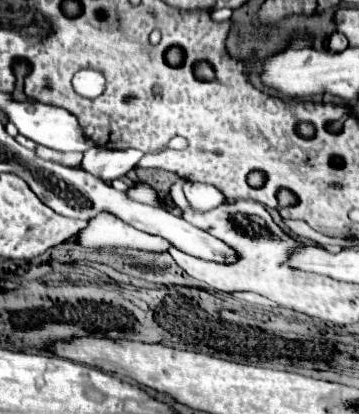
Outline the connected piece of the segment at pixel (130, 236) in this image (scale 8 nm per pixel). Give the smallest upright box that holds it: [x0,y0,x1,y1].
[76,211,172,253]

